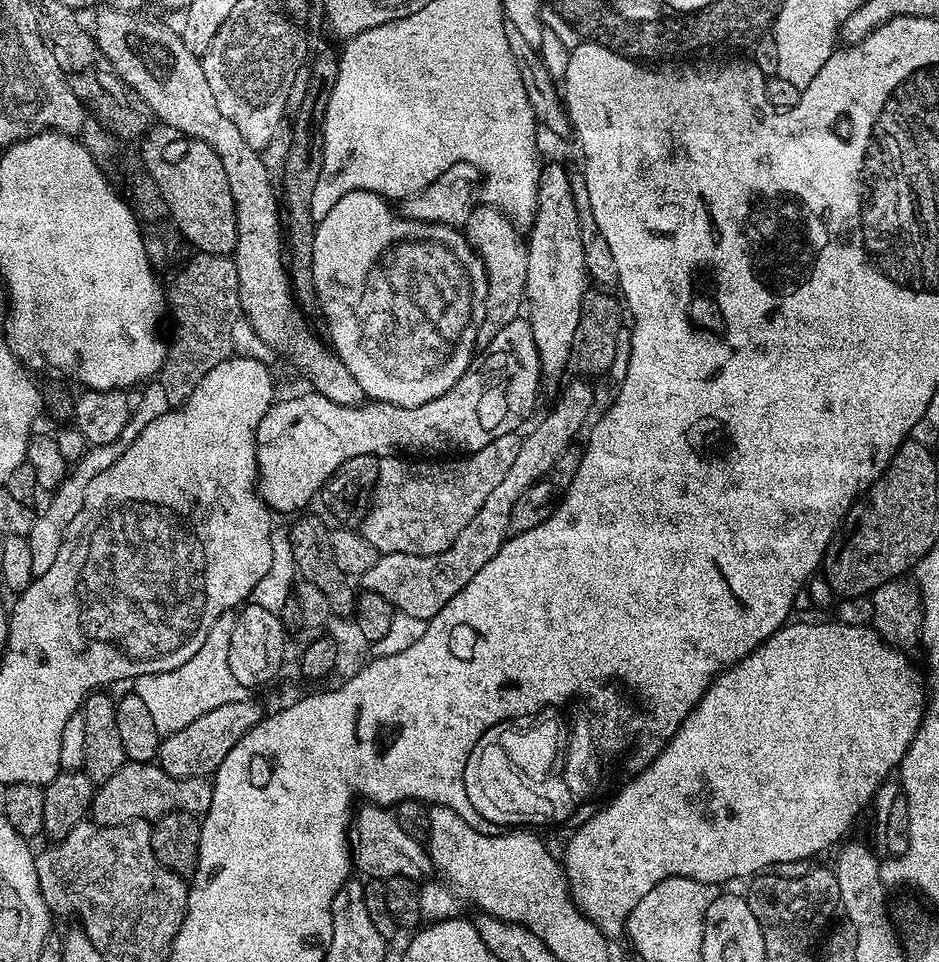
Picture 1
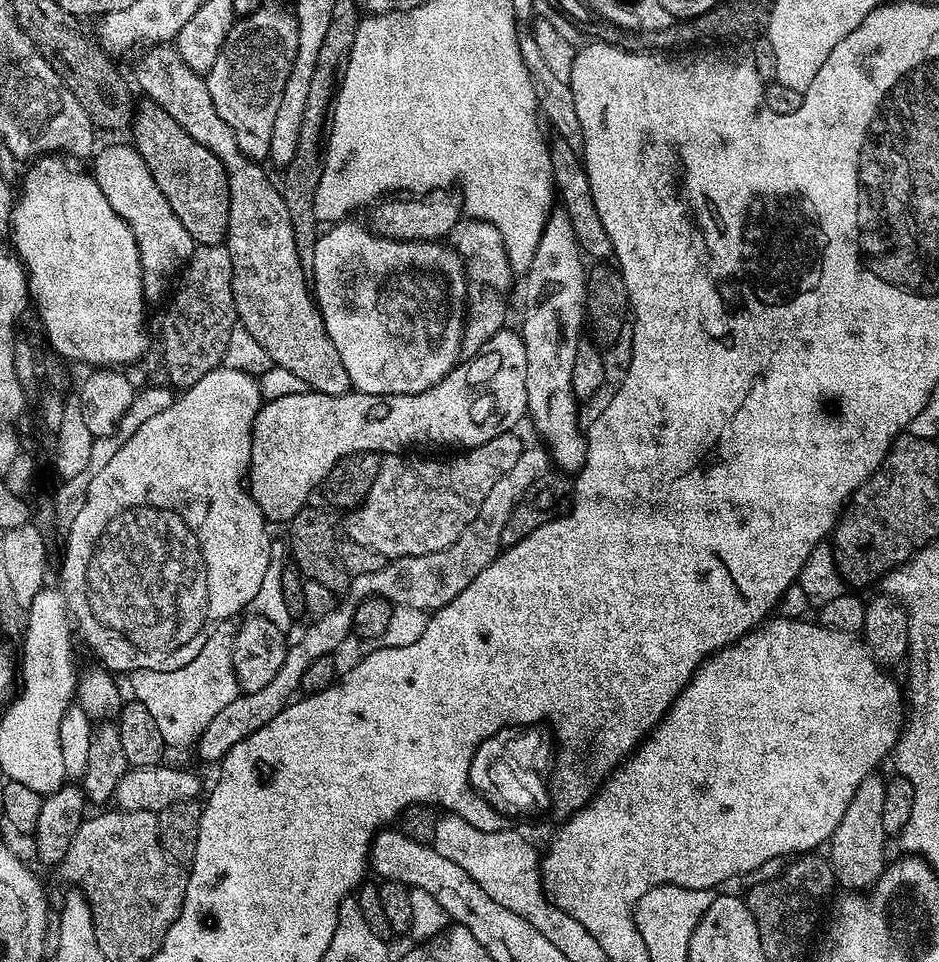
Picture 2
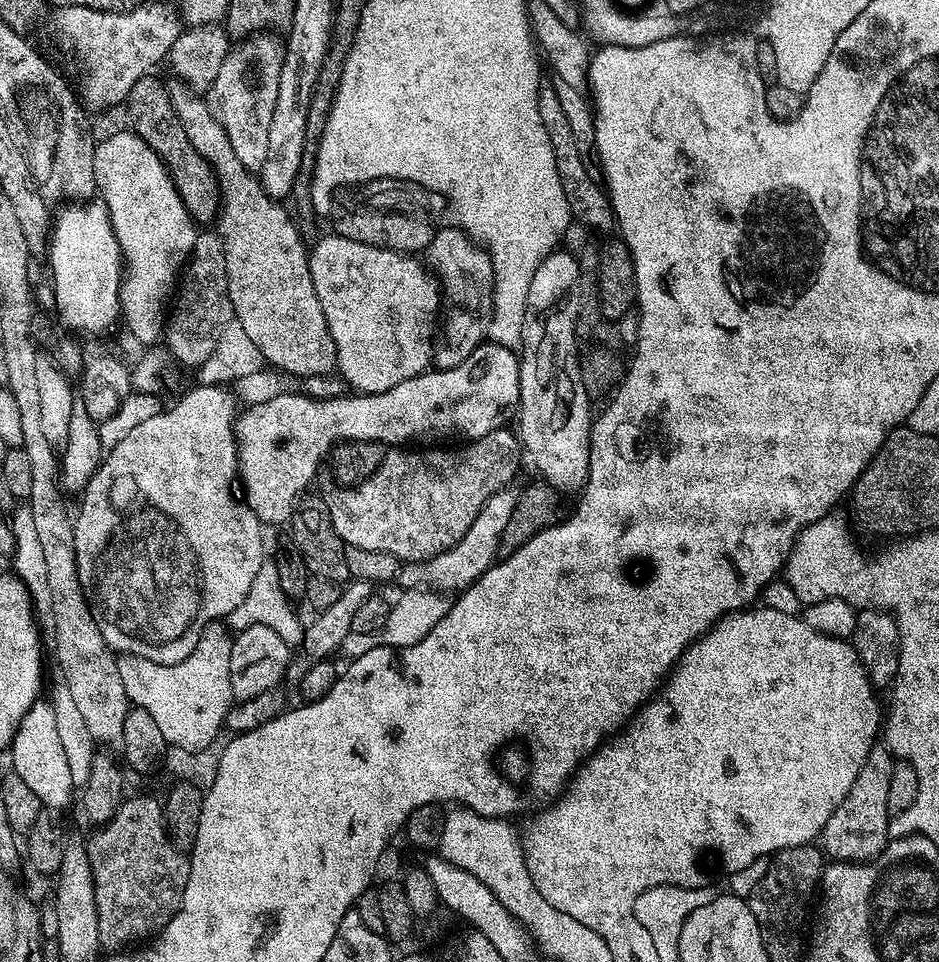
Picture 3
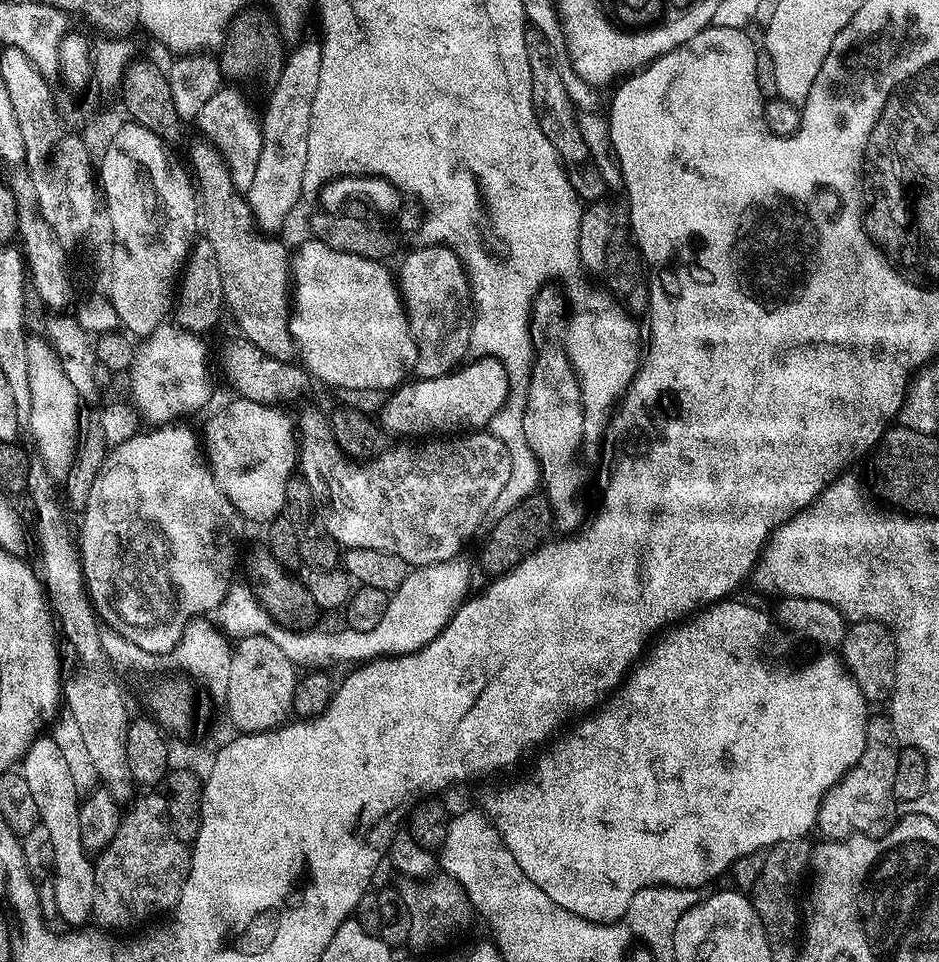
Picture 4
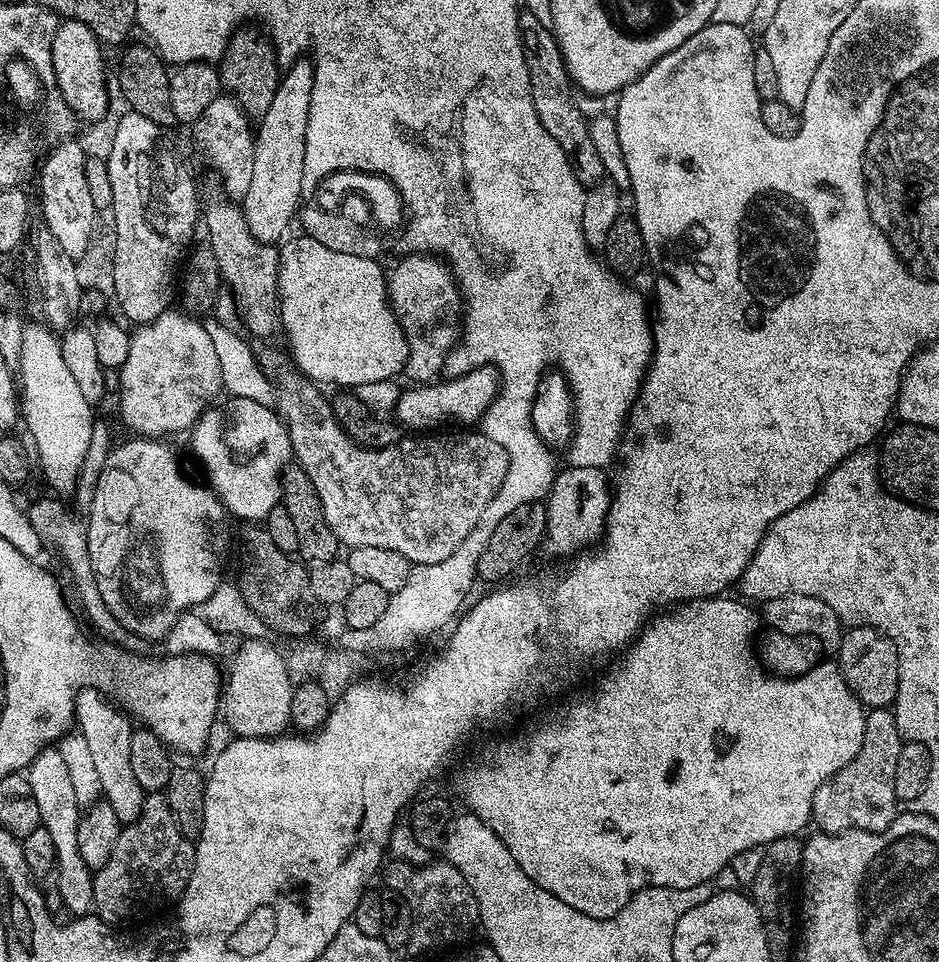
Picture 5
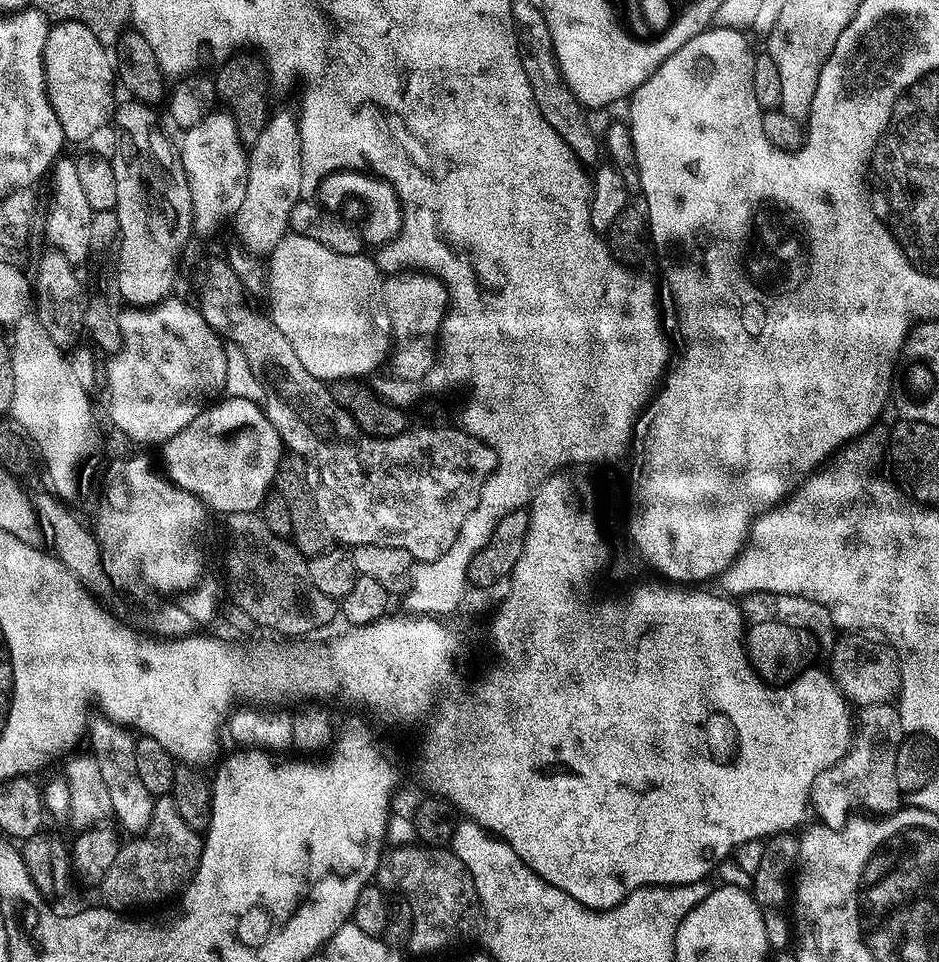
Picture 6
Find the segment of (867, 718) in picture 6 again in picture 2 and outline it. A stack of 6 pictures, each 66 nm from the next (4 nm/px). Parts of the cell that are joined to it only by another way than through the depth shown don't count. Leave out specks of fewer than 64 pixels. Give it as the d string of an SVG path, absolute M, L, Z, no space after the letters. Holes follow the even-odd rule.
M873 774L865 778L862 786L850 798L850 806L846 806L846 814L842 814L842 822L834 830L830 841L832 856L830 863L836 873L837 881L848 890L867 890L875 884L886 867L884 860L884 841L886 835L882 826L882 812L885 805L885 777Z

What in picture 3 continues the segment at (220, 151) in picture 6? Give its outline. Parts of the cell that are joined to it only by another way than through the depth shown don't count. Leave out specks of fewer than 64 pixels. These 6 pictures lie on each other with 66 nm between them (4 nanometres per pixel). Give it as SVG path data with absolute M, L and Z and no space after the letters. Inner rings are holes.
M271 31L254 32L237 39L229 47L218 76L208 88L206 99L210 114L230 138L234 154L238 154L246 170L259 173L266 162L266 150L270 135L270 117L274 114L274 102L278 100L278 78L282 74L285 41Z

